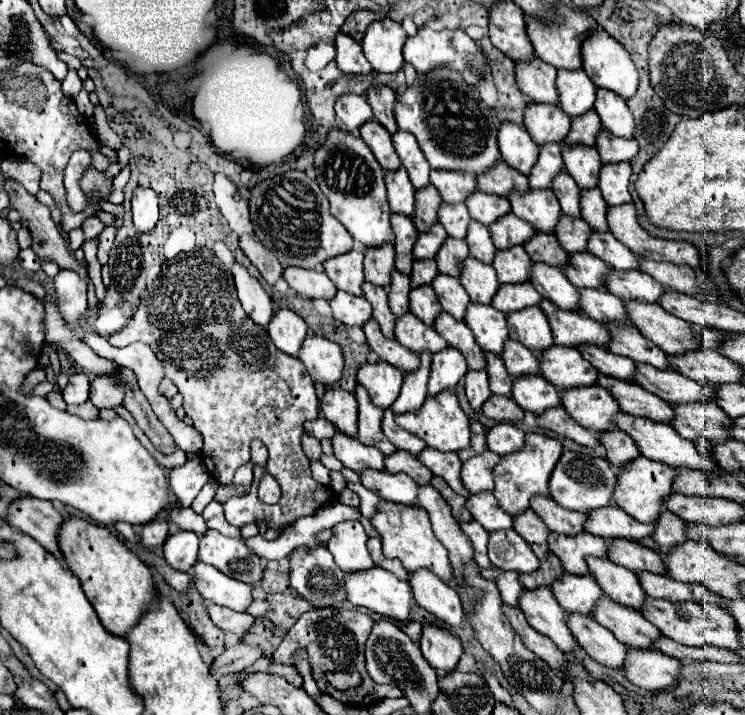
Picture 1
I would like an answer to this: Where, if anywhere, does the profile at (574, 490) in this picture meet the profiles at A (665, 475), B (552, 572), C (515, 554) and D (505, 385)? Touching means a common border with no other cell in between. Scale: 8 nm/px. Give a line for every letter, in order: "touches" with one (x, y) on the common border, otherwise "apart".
A: touches (615, 490)
B: apart
C: apart
D: apart

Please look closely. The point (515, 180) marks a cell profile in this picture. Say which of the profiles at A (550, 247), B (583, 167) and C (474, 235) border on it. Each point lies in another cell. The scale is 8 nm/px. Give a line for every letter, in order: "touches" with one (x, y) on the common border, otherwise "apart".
A: apart
B: apart
C: apart

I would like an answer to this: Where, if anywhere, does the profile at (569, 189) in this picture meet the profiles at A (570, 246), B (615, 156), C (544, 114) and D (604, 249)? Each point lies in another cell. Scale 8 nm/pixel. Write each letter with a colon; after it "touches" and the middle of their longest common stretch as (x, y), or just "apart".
A: touches (571, 217)
B: apart
C: apart
D: apart

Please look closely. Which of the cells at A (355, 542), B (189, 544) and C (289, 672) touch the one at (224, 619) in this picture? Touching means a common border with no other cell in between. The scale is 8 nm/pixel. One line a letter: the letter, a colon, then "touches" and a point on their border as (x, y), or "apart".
A: apart
B: apart
C: apart

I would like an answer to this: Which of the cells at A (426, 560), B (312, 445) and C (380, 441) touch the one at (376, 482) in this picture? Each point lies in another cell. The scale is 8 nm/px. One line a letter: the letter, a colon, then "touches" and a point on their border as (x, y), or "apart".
A: touches (399, 503)
B: apart
C: apart

